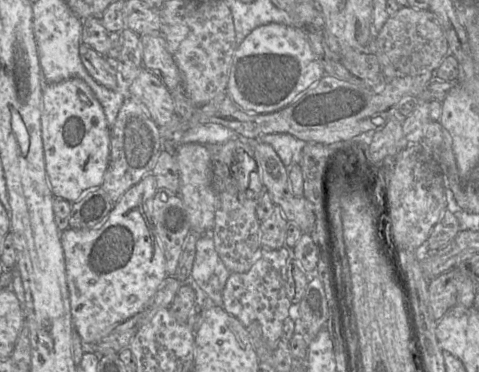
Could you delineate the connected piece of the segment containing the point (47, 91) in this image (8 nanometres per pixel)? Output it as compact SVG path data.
M80 78L52 84L43 81L41 133L47 179L55 198L73 204L85 193L102 186L110 157L110 128L101 104L85 81Z

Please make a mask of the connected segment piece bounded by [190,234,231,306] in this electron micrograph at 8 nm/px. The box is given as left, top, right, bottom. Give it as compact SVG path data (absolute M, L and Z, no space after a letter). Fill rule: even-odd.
M203 234L196 243L191 279L218 306L222 306L222 293L231 272L216 251L211 234Z

